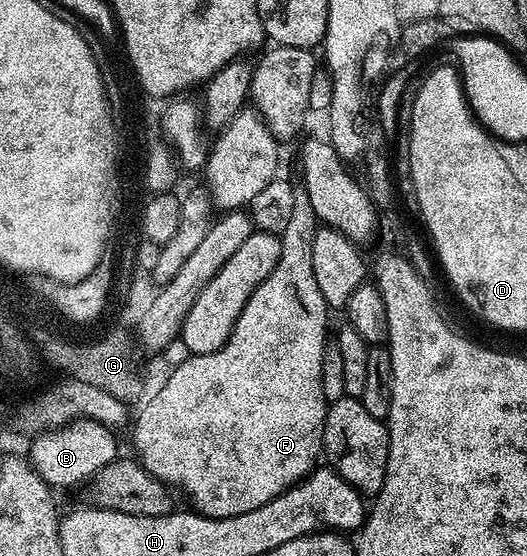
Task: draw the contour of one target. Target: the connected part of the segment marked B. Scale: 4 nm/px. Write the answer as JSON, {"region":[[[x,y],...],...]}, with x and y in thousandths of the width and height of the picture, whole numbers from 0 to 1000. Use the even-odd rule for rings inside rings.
{"region":[[[165,759],[142,784],[127,773],[102,773],[65,786],[59,806],[57,833],[74,858],[99,879],[135,878],[171,856],[186,858],[195,844],[220,826],[218,791],[213,775],[192,763]]]}

